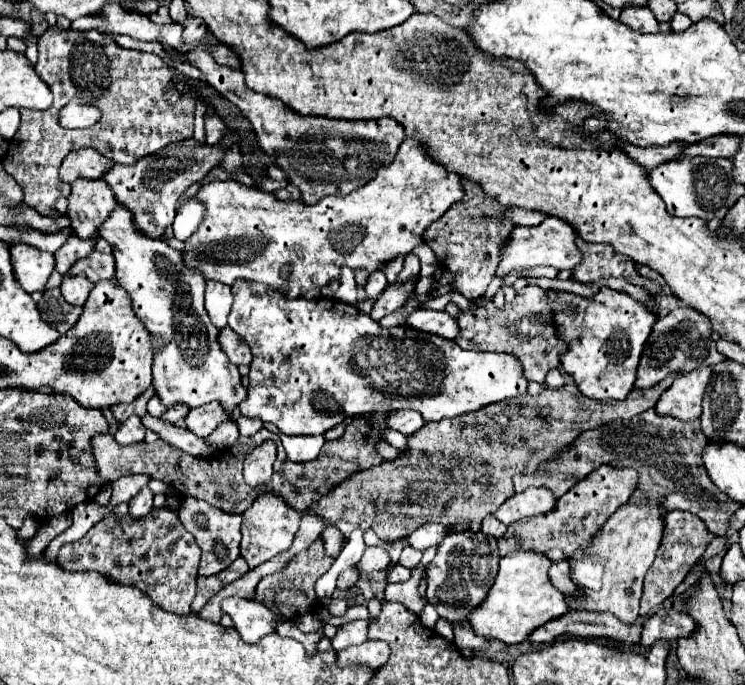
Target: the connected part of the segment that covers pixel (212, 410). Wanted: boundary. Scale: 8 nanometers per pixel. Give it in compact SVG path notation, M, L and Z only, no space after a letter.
M212 401L208 405L190 409L188 417L186 417L186 425L192 433L196 433L198 437L206 437L210 435L220 423L230 421L232 417L228 417L228 413L224 413L224 409L220 409L218 401Z

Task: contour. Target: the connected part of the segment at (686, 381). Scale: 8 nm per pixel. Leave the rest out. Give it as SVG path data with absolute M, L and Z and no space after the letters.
M702 365L692 373L682 373L656 403L660 415L672 415L680 421L698 419L702 413L702 395L712 377L712 367Z

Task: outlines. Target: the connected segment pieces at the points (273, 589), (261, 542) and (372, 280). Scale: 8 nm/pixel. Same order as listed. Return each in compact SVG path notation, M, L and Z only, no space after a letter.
M314 541L306 551L302 551L300 555L296 555L282 571L264 577L258 587L256 587L256 595L252 597L254 601L264 603L266 607L270 607L272 611L278 613L278 621L294 621L300 613L318 609L316 605L316 595L314 595L314 583L318 577L322 577L330 565L334 563L336 557L326 557L324 547L320 541Z
M264 491L258 493L254 503L250 505L250 509L246 509L242 513L244 521L242 521L242 543L240 543L240 557L246 559L246 563L250 565L250 569L258 567L260 563L272 559L274 555L286 551L292 545L292 539L298 531L300 525L300 517L302 513L292 509L292 505L288 505L282 497L276 497L276 493L272 491Z
M382 271L372 273L366 281L366 293L368 293L370 299L376 299L386 287L388 287L388 281L386 281L386 275Z

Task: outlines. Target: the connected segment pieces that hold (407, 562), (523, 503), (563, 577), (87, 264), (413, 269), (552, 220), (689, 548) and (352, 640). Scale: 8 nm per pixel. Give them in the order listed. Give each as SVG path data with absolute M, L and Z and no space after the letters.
M404 547L402 549L402 553L400 553L400 565L404 565L404 567L408 567L408 569L414 569L414 567L418 567L420 565L420 559L422 559L422 551L418 551L418 549L414 549L414 547Z
M528 487L522 493L512 495L508 501L504 501L500 505L500 509L496 511L496 517L510 525L512 521L520 521L532 515L540 515L540 513L548 513L552 507L556 505L556 495L550 489L544 487Z
M556 561L552 567L550 567L550 579L554 583L556 589L560 589L562 593L578 593L580 587L576 587L576 583L572 581L570 577L570 565L568 561Z
M94 249L88 257L76 261L76 265L72 265L68 275L73 277L78 273L84 273L92 283L108 281L110 275L114 275L114 257Z
M408 253L406 261L404 261L404 269L402 269L402 273L398 275L398 281L400 281L400 283L402 283L402 281L408 281L408 279L414 277L418 271L420 271L420 259L418 259L414 253Z
M546 217L536 227L514 227L512 237L508 237L508 241L504 241L504 247L500 247L500 263L496 267L496 277L502 279L510 273L534 269L534 267L542 267L542 265L550 265L558 271L572 269L580 261L580 251L578 251L574 239L576 239L576 231L568 223L558 221L556 217Z
M678 509L668 511L664 517L664 523L666 523L666 529L664 529L664 539L662 539L660 551L656 553L654 565L646 573L646 579L644 579L644 593L640 599L640 615L642 617L650 615L656 607L662 605L664 599L668 599L674 593L674 589L682 583L680 577L686 575L688 565L696 563L704 555L710 541L714 539L714 533L708 531L704 521L700 521L700 517L696 517L688 511L678 511Z
M350 621L350 623L342 625L338 629L338 633L332 637L334 651L342 651L342 649L348 649L352 645L364 643L368 639L366 631L368 631L368 621Z

